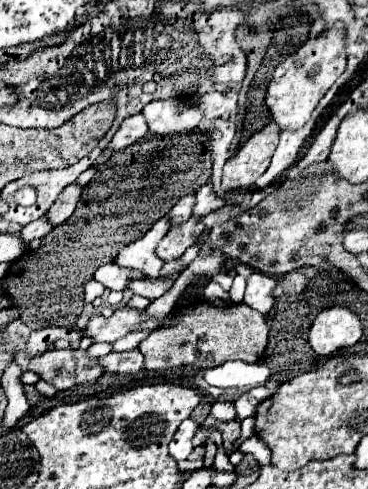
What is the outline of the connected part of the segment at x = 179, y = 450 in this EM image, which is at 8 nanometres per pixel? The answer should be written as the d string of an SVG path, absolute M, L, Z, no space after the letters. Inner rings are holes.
M185 419L185 421L179 425L175 437L173 437L171 443L169 443L169 455L171 455L175 461L187 459L189 453L193 451L191 437L193 437L193 433L197 431L197 427L199 427L199 425L197 425L193 419Z

